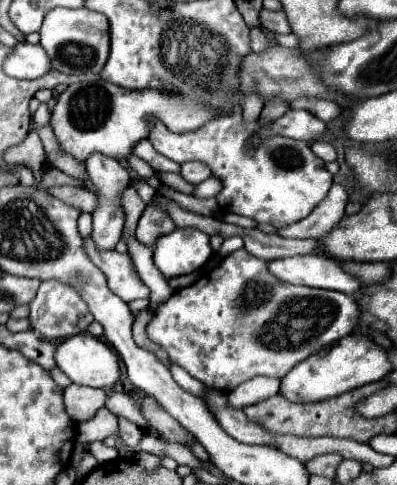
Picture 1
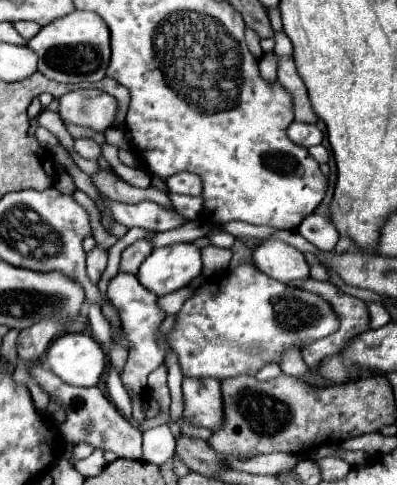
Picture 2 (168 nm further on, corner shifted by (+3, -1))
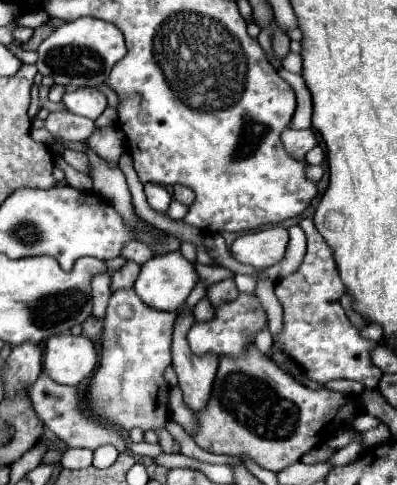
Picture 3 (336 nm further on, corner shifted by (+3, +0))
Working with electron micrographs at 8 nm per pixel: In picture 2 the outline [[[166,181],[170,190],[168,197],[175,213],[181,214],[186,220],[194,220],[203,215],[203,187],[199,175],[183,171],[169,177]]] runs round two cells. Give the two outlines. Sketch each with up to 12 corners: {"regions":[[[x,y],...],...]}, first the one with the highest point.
{"regions":[[[183,171],[166,181],[170,193],[202,196],[199,175]],[[169,193],[175,213],[186,220],[203,215],[202,196]]]}

